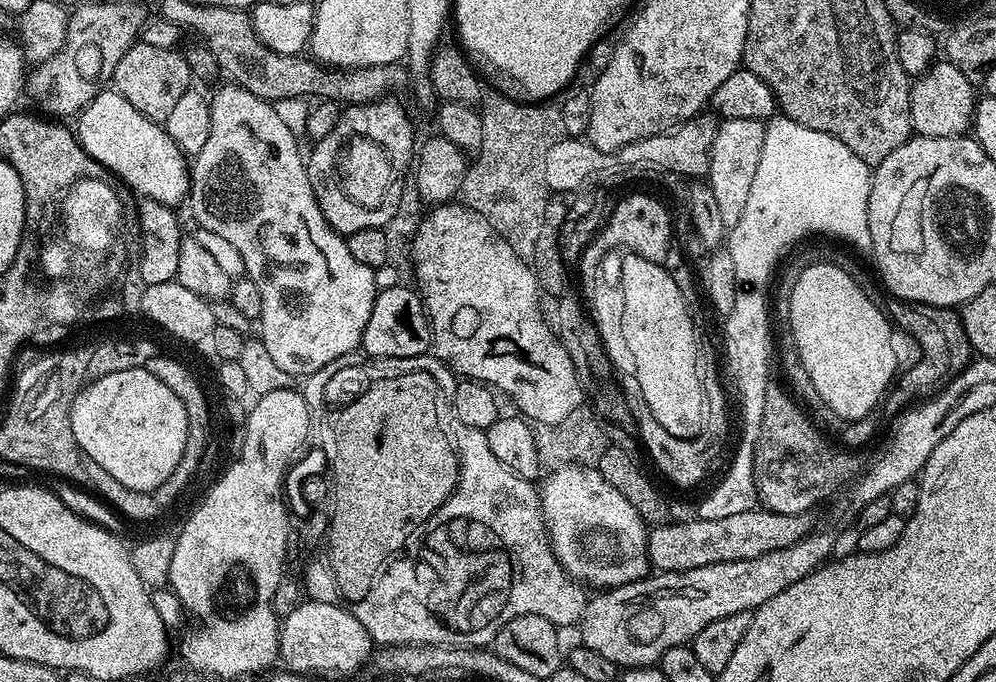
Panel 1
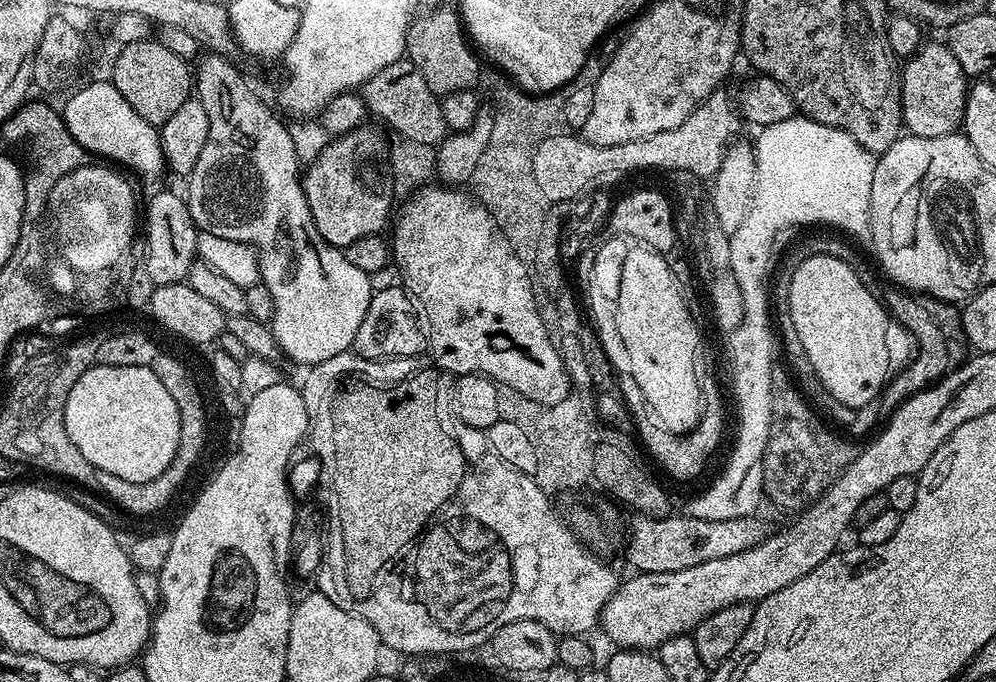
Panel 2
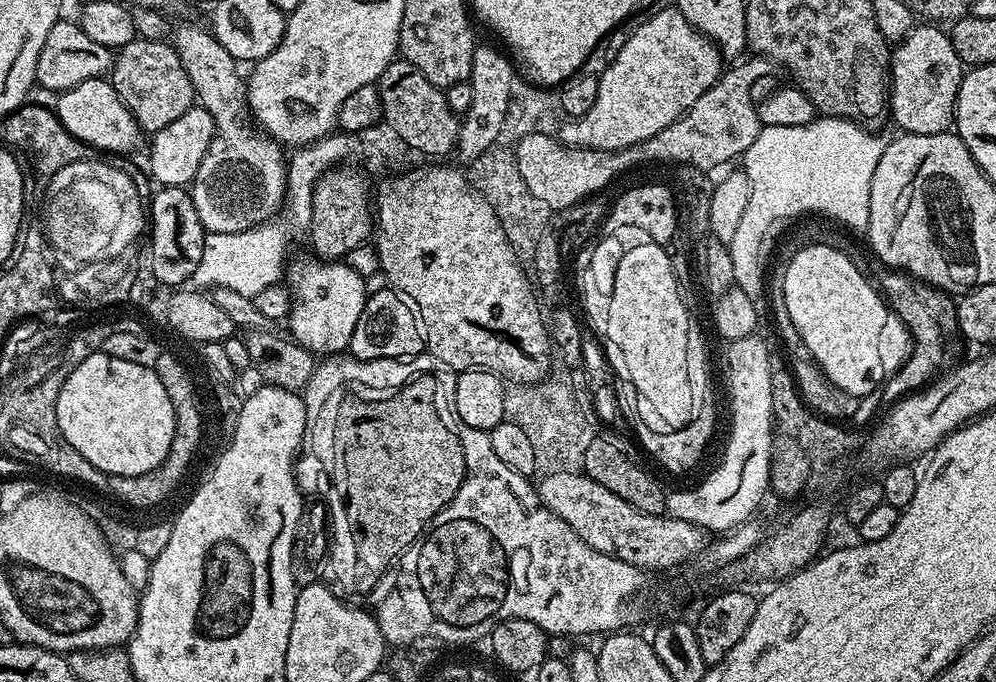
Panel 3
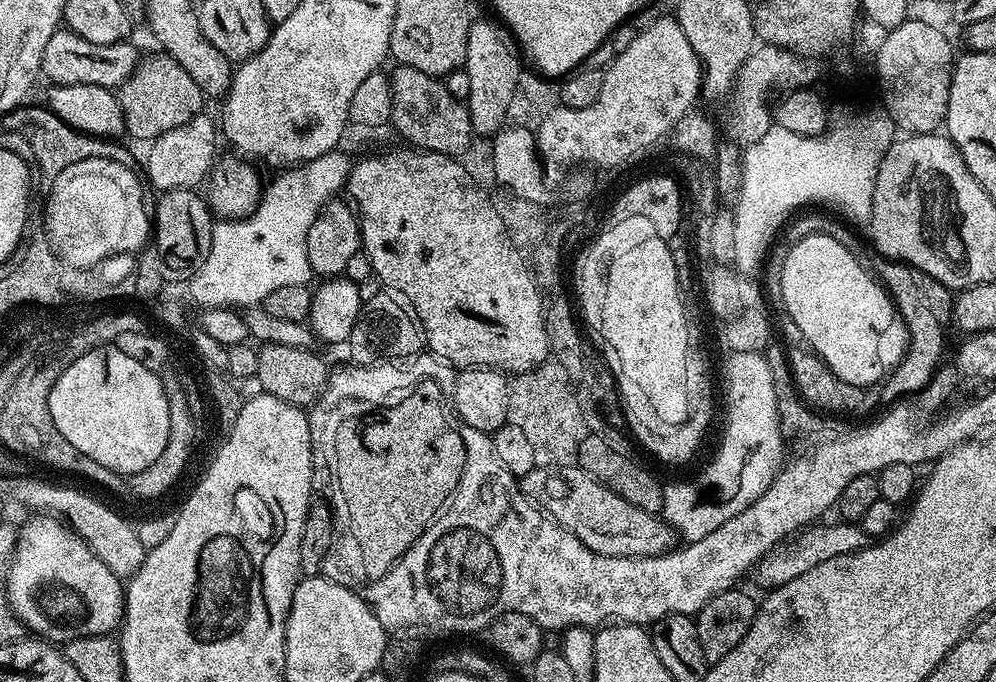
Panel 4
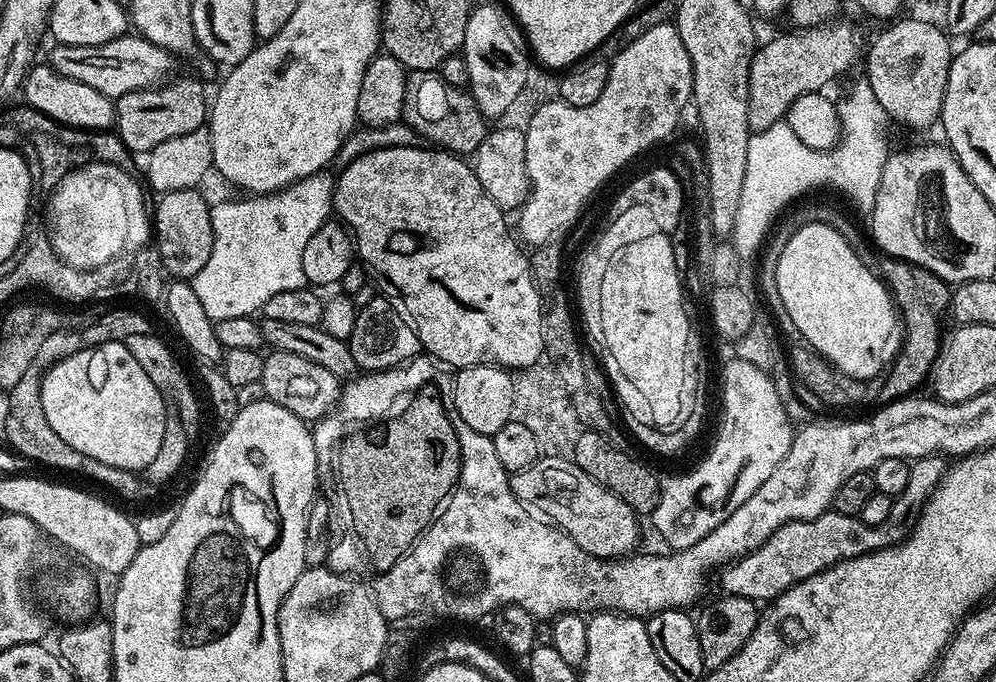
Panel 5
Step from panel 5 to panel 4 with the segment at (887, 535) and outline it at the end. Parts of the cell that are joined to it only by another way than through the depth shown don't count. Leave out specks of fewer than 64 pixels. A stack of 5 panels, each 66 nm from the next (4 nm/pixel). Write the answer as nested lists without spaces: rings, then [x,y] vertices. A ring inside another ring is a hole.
[[[835,522],[836,524],[817,523],[815,526],[805,527],[803,530],[789,535],[787,539],[770,549],[755,565],[756,580],[764,590],[781,588],[786,582],[798,578],[798,574],[806,574],[806,570],[814,570],[822,562],[835,556],[845,556],[851,552],[859,552],[867,548],[869,536],[861,530],[856,522]]]

